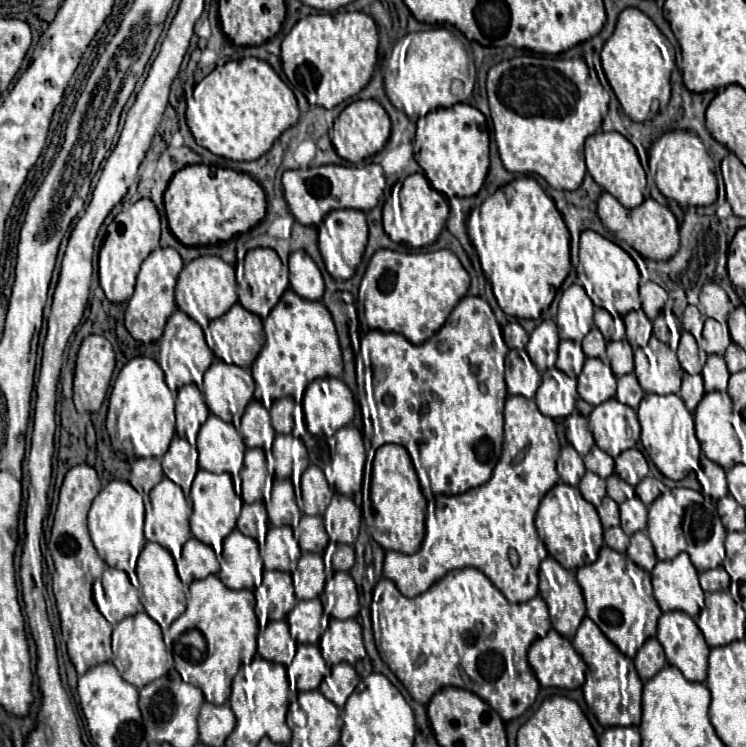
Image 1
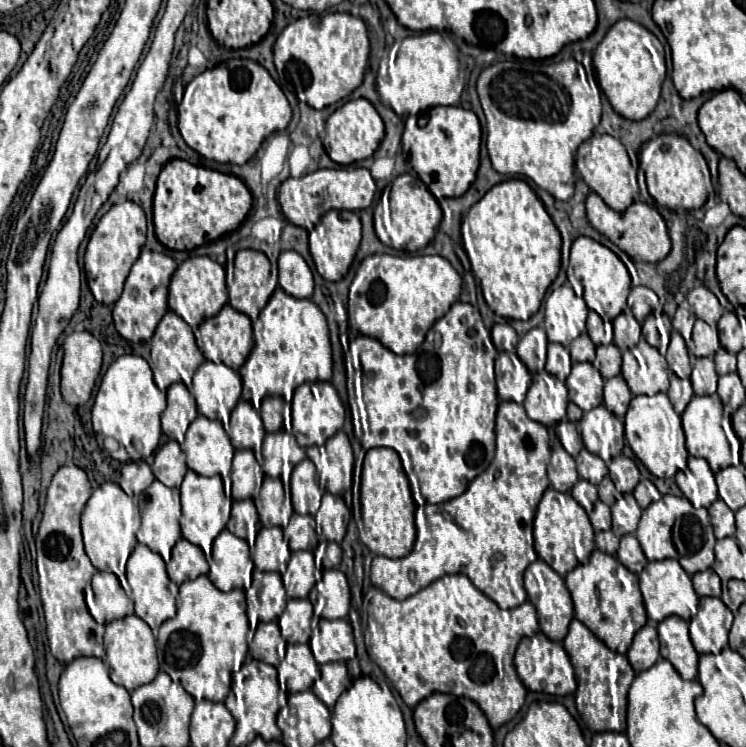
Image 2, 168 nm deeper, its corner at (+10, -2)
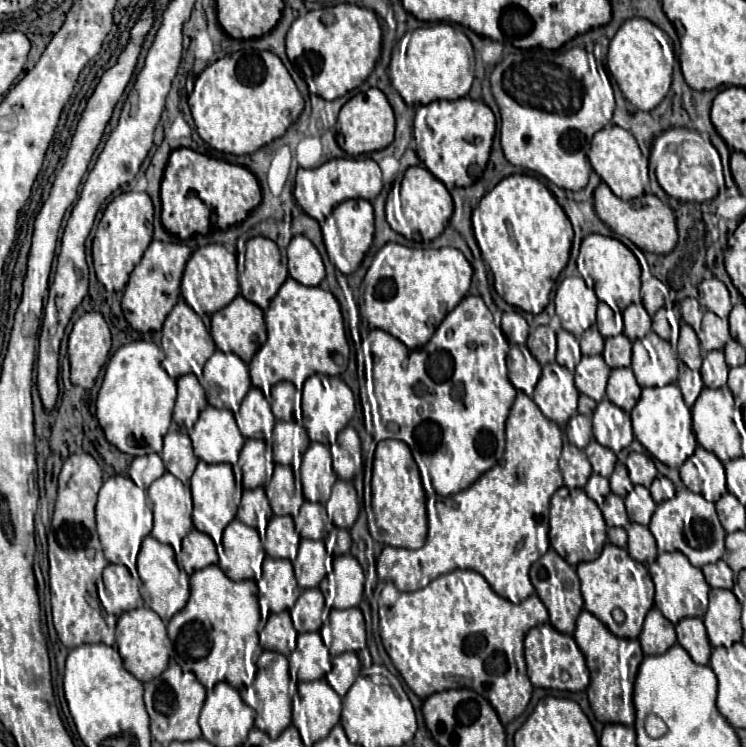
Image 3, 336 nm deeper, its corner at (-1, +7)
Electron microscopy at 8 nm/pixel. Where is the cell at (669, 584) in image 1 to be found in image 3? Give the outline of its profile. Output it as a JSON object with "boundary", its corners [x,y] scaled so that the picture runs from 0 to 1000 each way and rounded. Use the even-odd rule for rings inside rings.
{"boundary":[[[886,740],[870,756],[870,770],[878,780],[878,813],[899,831],[908,834],[918,826],[942,826],[948,818],[950,783],[940,762],[929,759],[916,740]]]}

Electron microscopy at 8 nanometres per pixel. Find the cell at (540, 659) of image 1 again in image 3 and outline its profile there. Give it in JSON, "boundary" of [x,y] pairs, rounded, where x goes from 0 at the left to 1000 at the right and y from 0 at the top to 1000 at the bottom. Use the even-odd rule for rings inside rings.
{"boundary":[[[736,834],[720,837],[706,847],[704,885],[706,885],[706,904],[717,920],[749,922],[749,925],[782,925],[790,917],[790,898],[784,890],[784,880],[776,871],[771,855],[765,850],[749,847]]]}

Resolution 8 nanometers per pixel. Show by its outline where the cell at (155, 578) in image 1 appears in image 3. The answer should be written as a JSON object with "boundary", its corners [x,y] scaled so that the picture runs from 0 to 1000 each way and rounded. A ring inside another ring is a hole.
{"boundary":[[[202,716],[194,719],[186,746],[184,746],[184,764],[192,778],[188,794],[193,811],[205,815],[224,834],[237,818],[243,818],[248,813],[255,797],[253,771],[235,754],[235,740],[232,740],[229,730],[218,730],[218,727],[208,724]]]}

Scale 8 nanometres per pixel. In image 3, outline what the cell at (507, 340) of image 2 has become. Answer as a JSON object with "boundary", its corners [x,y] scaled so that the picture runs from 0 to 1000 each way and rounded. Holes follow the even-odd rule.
{"boundary":[[[693,416],[674,419],[672,440],[674,440],[674,448],[680,451],[680,456],[685,462],[701,462],[701,456],[706,456],[709,435],[706,435],[704,424],[698,419],[693,419]]]}

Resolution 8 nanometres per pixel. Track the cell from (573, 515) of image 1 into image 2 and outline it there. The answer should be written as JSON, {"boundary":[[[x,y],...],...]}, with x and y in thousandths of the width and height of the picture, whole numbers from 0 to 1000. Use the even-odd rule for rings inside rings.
{"boundary":[[[743,653],[729,659],[716,691],[716,734],[721,747],[735,752],[751,771],[759,771],[775,755],[788,752],[796,736],[796,710],[788,688],[764,664],[764,659],[748,659]]]}

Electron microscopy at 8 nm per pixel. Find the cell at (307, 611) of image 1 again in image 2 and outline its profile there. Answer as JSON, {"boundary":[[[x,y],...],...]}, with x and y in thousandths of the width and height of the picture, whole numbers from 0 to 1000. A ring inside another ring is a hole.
{"boundary":[[[413,801],[386,803],[381,822],[373,827],[378,854],[386,862],[413,859],[420,843],[417,835],[426,835],[426,833],[428,827],[421,823],[420,811]]]}

